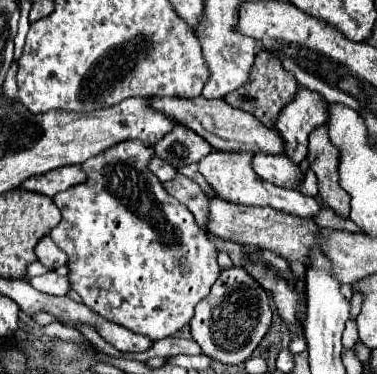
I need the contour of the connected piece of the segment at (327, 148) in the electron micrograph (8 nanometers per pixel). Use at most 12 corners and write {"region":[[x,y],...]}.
{"region":[[327,124],[311,132],[307,158],[323,202],[349,216],[339,184],[339,148]]}

